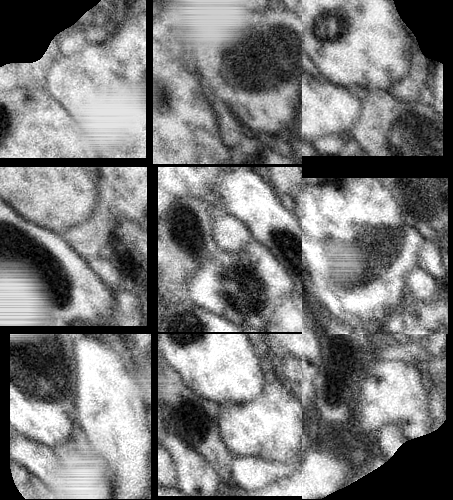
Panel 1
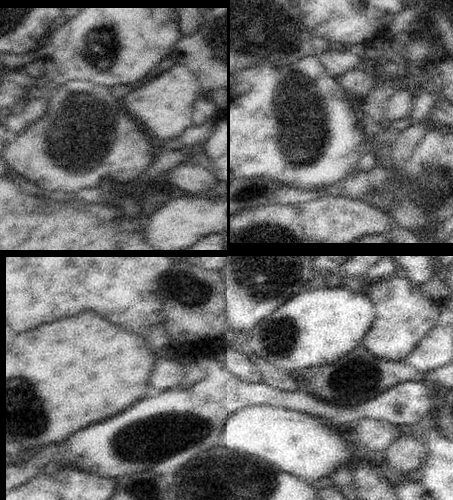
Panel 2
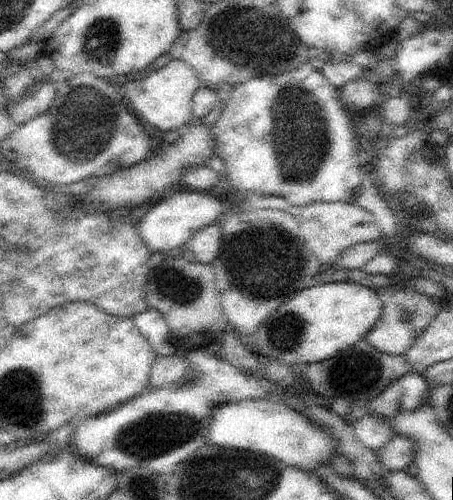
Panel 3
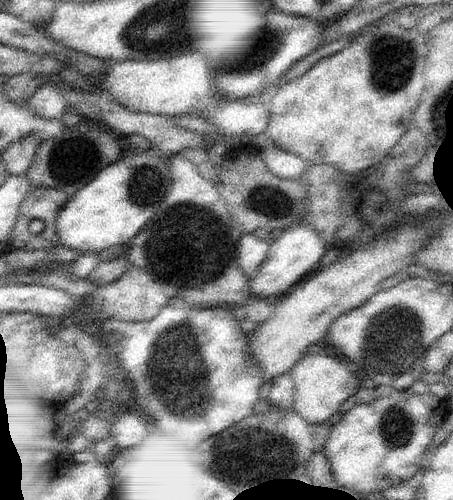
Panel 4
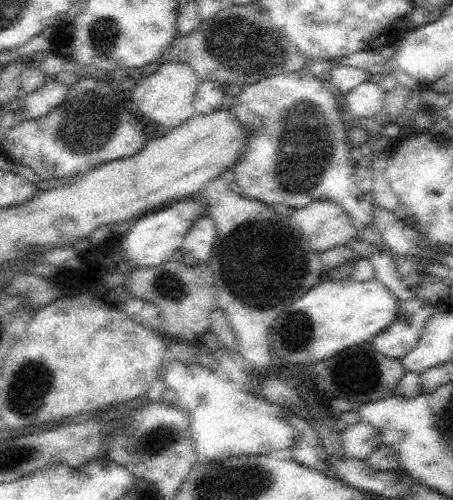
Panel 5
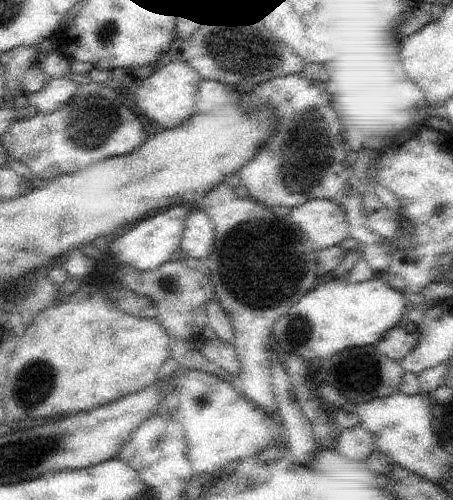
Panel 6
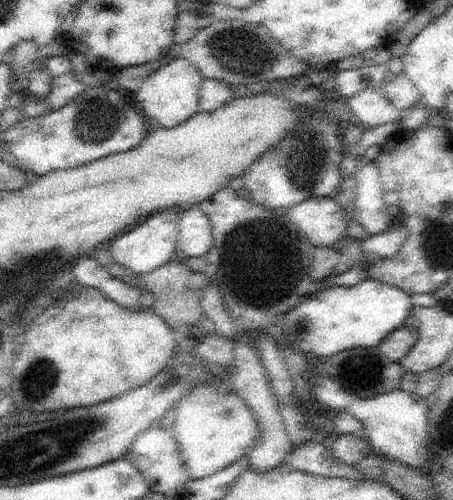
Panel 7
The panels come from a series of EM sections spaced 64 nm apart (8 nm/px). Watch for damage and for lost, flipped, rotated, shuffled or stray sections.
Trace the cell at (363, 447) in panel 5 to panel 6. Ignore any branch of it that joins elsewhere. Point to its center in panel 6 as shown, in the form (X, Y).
(357, 444)

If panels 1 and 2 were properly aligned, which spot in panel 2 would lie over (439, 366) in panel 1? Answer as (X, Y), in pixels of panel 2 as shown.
(441, 109)

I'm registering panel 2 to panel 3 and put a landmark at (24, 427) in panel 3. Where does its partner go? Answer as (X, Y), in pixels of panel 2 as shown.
(29, 433)

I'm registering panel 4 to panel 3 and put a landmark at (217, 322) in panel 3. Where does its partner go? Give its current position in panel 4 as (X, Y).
(219, 178)

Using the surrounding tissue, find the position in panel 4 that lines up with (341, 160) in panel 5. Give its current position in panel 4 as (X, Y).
(136, 364)

